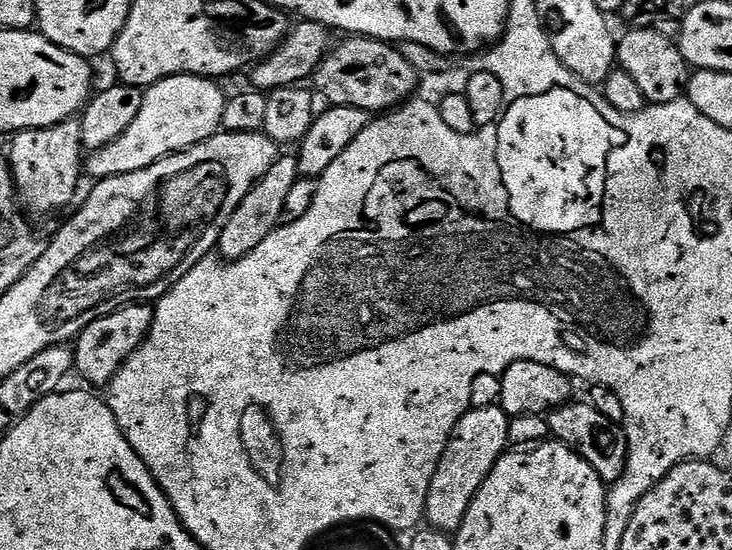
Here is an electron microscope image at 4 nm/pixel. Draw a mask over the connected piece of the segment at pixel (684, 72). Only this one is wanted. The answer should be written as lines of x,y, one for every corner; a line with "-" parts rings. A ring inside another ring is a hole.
653,26
650,28
629,27
628,33
616,42
616,62
619,68
626,70
635,84
642,89
648,104
665,104
681,99
685,95
690,69
686,58
682,58
679,43
666,34
658,34

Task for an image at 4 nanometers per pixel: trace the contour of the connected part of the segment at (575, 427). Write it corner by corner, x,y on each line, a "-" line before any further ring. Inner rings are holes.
591,402
576,403
563,404
560,408
554,408
547,413
551,439
560,441
582,458
586,458
586,462
594,466
598,478
602,478
605,486
614,485
628,469
628,437
624,435
621,425
610,422
606,414
598,414
598,410

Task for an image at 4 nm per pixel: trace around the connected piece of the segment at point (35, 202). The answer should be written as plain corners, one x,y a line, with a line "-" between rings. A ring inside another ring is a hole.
79,119
64,120
49,128
27,128
25,132
15,133
11,140
12,153
7,153
6,159
12,170
19,203
40,216
66,207
80,188
80,172
82,176

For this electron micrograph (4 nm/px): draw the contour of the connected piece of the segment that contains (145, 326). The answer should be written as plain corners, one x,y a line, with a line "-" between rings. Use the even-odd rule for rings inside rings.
151,303
127,304
106,318
98,318
98,322
90,322
86,330
74,344
75,371
81,372
92,384
106,386
118,374
118,370
138,350
138,346
148,336
152,325
154,308

